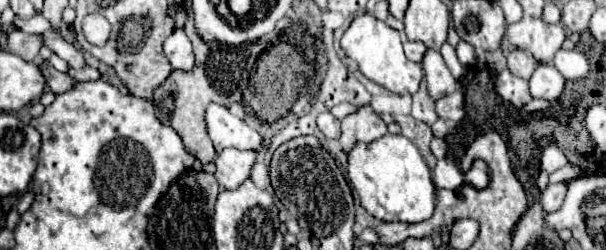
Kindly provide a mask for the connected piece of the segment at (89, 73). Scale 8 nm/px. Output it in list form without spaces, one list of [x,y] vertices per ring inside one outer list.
[[[69,66],[68,74],[80,82],[96,81],[101,77],[98,70],[88,66],[80,70],[76,70]]]

